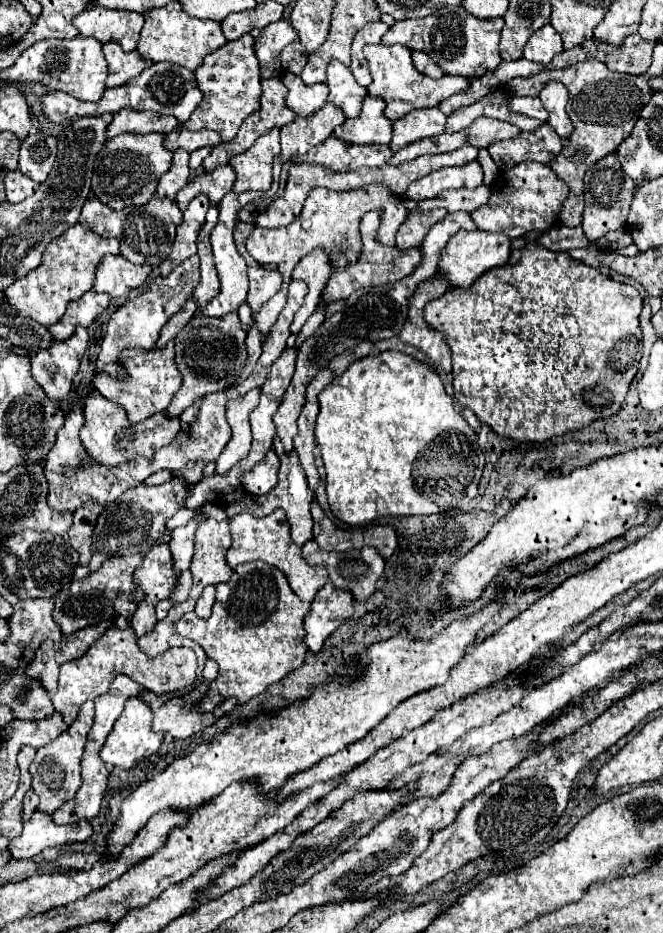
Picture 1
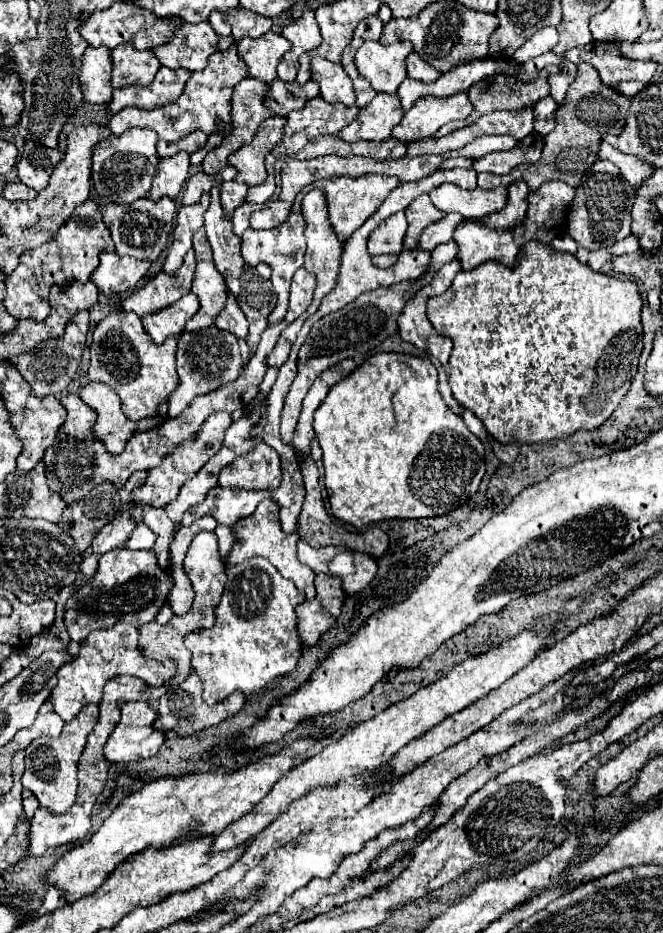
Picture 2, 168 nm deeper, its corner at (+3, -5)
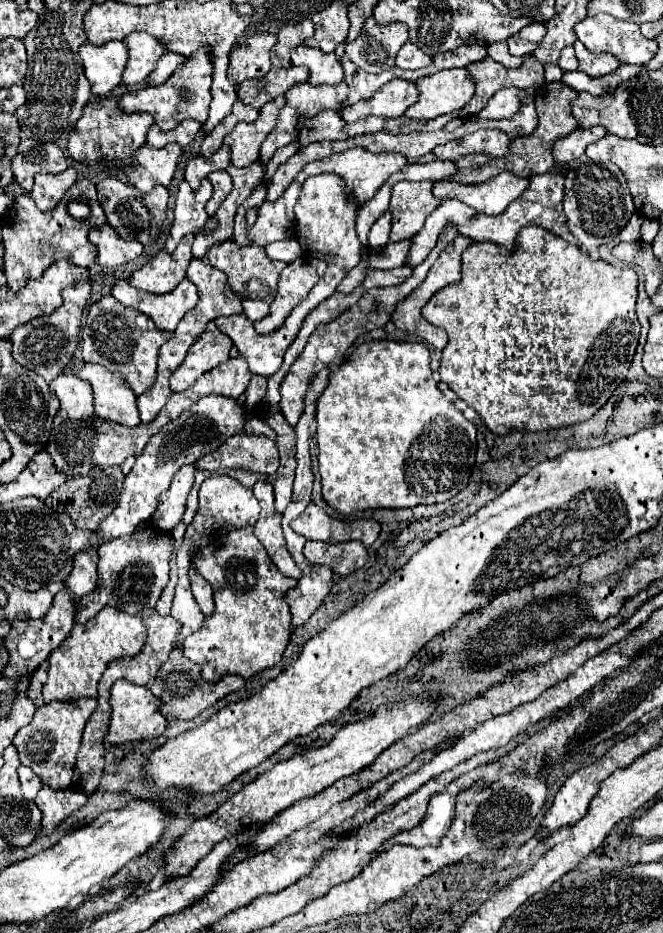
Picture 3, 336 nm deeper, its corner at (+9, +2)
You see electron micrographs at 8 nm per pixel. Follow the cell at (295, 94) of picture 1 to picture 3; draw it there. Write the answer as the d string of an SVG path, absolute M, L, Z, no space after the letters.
M295 65L287 69L271 67L271 71L265 77L243 81L237 89L237 95L247 105L261 109L267 101L273 101L273 97L285 95L287 89L291 89L291 85L307 81L309 81L309 71L305 67L295 67Z

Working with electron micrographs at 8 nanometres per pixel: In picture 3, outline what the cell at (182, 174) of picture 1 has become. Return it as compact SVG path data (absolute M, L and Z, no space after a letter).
M169 143L163 149L151 149L143 145L135 153L135 167L127 167L125 175L141 193L149 193L157 185L169 187L179 155L181 147L177 143Z

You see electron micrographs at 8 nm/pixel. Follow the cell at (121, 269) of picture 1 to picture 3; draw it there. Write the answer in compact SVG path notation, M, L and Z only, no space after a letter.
M111 225L101 229L93 229L89 233L89 241L97 247L97 265L115 269L129 261L135 261L143 253L143 245L137 241L125 241L115 235Z

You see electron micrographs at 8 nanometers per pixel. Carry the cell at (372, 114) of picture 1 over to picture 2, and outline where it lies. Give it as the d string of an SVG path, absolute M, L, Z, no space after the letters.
M377 94L371 104L361 108L359 116L339 132L347 142L355 140L387 140L391 130L401 122L405 110L401 108L399 96L395 94Z

